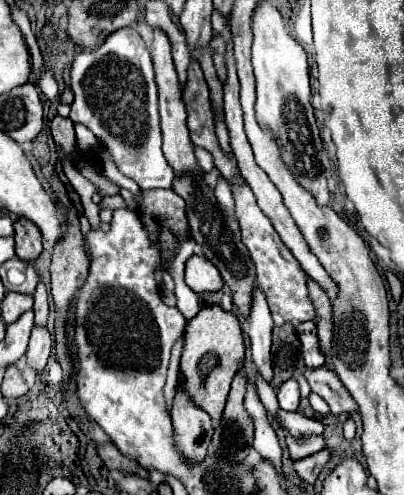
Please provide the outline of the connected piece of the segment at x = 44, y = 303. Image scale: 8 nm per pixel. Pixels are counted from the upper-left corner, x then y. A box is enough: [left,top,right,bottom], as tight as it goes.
[35,282,49,324]

